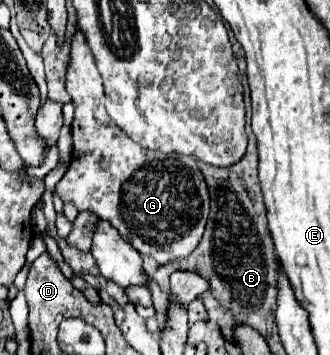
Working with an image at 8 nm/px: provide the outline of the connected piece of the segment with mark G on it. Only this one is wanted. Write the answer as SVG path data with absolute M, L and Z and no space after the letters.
M79 30L71 40L69 58L71 60L67 64L65 86L75 104L75 120L71 124L73 156L69 162L69 170L65 172L63 180L57 184L57 192L61 200L73 202L77 210L93 210L103 220L107 220L113 228L117 228L119 234L139 254L153 256L157 264L167 264L175 258L189 256L203 236L207 214L209 214L209 192L207 192L203 174L197 168L197 162L181 154L163 154L163 152L147 150L135 144L127 134L123 134L123 130L119 130L119 126L115 126L115 122L109 118L105 110L103 82L95 66L95 58L85 42L83 32Z

